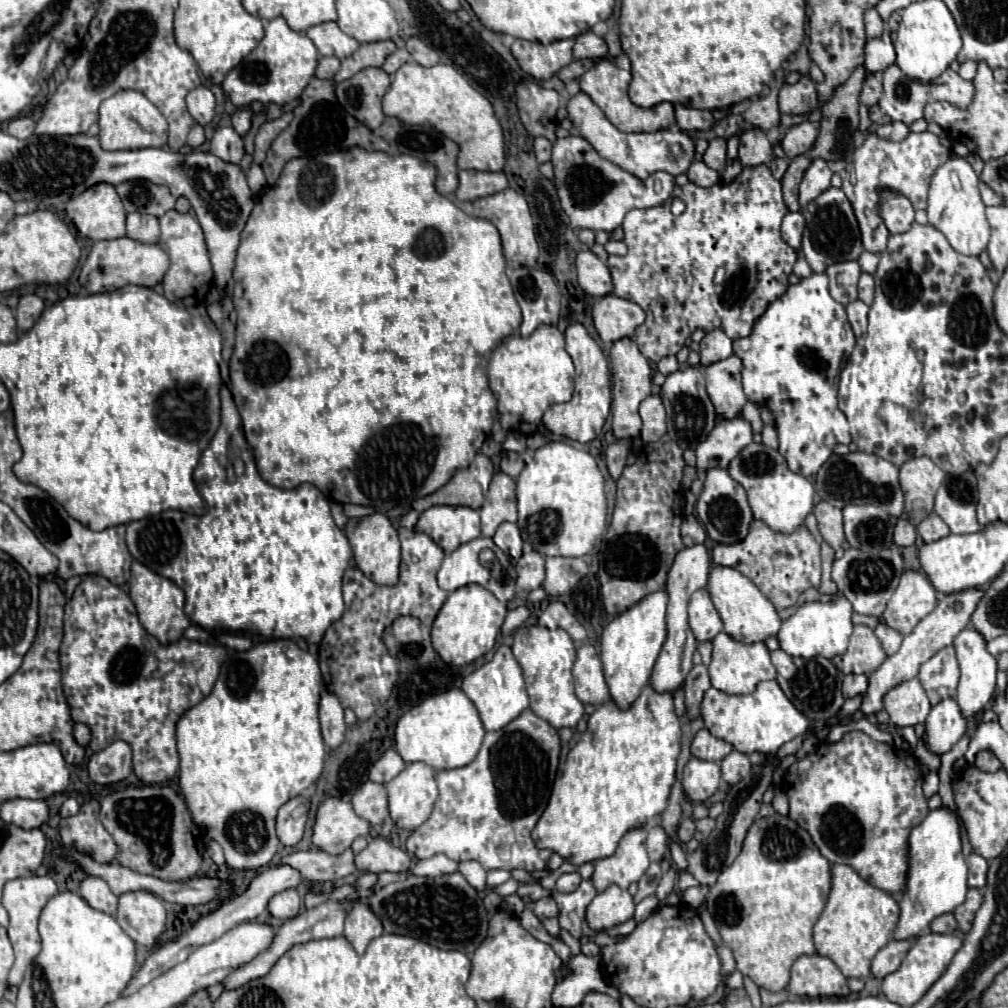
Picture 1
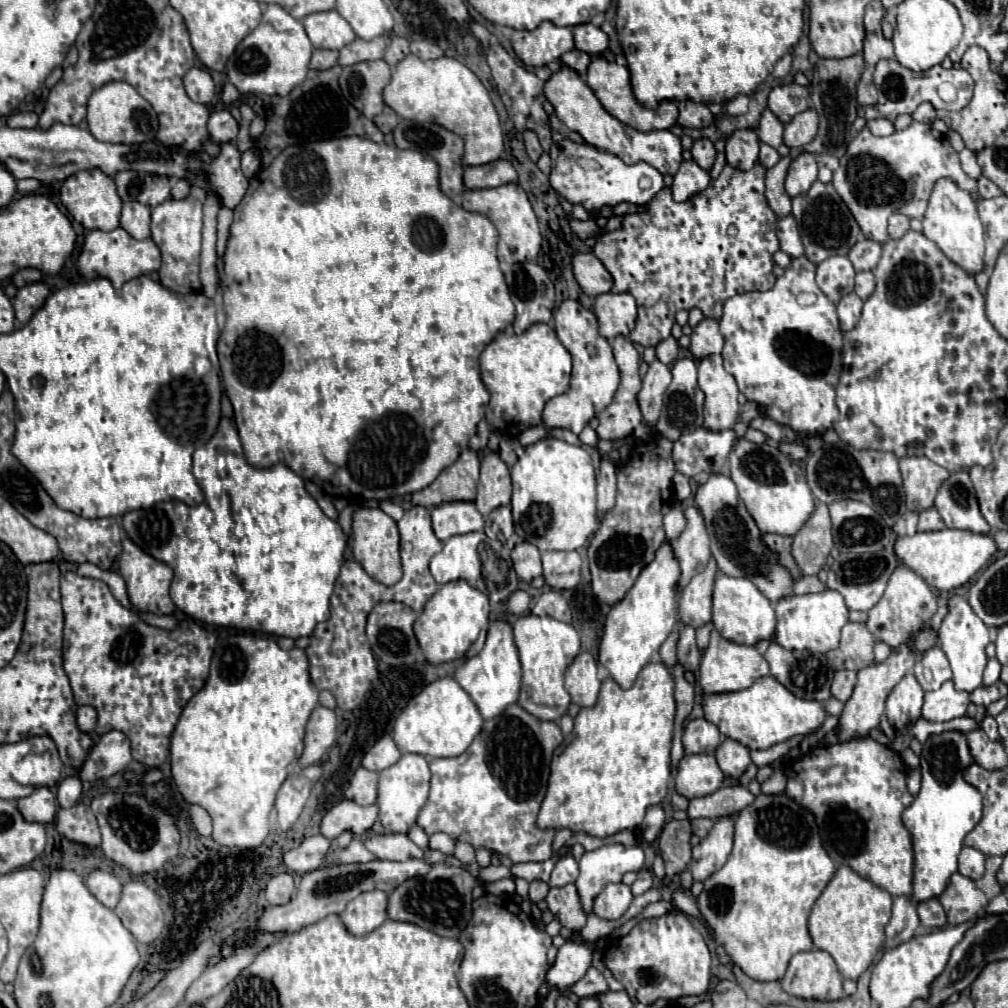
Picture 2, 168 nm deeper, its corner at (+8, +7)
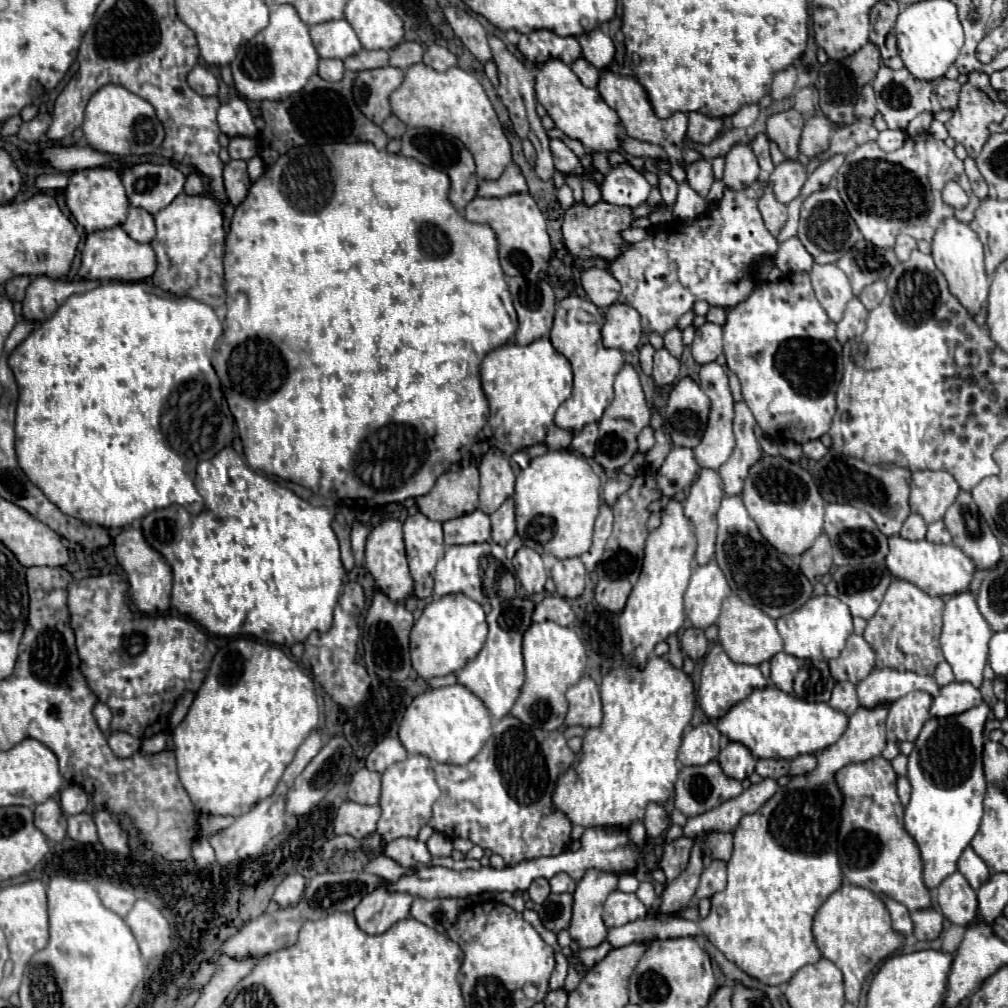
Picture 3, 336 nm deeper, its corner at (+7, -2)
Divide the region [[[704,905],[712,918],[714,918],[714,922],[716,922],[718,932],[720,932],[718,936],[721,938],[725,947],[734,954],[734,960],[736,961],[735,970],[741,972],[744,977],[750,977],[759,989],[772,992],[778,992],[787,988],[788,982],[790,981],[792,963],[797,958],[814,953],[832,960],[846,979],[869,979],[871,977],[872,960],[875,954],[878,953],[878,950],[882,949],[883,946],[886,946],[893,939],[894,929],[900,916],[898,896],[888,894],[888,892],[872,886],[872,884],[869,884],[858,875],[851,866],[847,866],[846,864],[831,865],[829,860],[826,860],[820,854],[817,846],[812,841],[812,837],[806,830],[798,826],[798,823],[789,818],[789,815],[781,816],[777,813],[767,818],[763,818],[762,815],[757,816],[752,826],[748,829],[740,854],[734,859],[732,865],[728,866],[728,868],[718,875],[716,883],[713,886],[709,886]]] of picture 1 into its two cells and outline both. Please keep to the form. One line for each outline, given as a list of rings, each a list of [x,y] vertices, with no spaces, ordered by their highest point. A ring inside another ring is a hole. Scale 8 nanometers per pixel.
[[[775,813],[767,818],[763,818],[762,815],[759,815],[748,829],[740,854],[734,859],[732,865],[728,866],[728,868],[718,875],[716,883],[714,883],[713,886],[709,886],[704,905],[712,918],[714,918],[714,922],[716,922],[718,932],[720,932],[718,936],[721,938],[725,947],[734,954],[734,960],[736,961],[735,970],[741,972],[744,977],[750,977],[752,981],[757,984],[759,989],[772,992],[785,990],[790,981],[792,963],[800,956],[816,953],[813,941],[813,929],[814,924],[816,924],[818,918],[820,918],[820,914],[822,914],[826,902],[828,901],[831,887],[830,867],[831,863],[820,854],[810,834],[801,828],[801,826],[798,826],[798,823],[789,818],[789,815],[781,816]]]
[[[846,864],[831,865],[830,875],[828,901],[813,929],[816,953],[832,960],[846,979],[869,979],[875,954],[893,939],[900,916],[898,896],[872,886]]]

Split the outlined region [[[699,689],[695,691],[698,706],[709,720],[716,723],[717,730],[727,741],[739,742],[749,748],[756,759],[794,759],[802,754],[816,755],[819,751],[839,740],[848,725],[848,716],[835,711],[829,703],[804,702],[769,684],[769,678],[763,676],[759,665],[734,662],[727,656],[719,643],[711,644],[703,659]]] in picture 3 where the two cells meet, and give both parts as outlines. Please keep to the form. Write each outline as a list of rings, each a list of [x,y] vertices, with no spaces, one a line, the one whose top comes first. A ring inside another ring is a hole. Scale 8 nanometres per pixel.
[[[719,643],[711,644],[703,659],[699,689],[695,691],[698,706],[706,714],[709,720],[715,721],[741,700],[745,700],[755,689],[765,688],[769,684],[769,678],[763,676],[759,665],[742,664],[734,662],[727,656]]]
[[[768,684],[765,688],[755,689],[715,723],[725,740],[743,744],[756,759],[790,760],[802,754],[816,755],[837,742],[847,728],[848,716],[835,711],[829,703],[804,702]]]

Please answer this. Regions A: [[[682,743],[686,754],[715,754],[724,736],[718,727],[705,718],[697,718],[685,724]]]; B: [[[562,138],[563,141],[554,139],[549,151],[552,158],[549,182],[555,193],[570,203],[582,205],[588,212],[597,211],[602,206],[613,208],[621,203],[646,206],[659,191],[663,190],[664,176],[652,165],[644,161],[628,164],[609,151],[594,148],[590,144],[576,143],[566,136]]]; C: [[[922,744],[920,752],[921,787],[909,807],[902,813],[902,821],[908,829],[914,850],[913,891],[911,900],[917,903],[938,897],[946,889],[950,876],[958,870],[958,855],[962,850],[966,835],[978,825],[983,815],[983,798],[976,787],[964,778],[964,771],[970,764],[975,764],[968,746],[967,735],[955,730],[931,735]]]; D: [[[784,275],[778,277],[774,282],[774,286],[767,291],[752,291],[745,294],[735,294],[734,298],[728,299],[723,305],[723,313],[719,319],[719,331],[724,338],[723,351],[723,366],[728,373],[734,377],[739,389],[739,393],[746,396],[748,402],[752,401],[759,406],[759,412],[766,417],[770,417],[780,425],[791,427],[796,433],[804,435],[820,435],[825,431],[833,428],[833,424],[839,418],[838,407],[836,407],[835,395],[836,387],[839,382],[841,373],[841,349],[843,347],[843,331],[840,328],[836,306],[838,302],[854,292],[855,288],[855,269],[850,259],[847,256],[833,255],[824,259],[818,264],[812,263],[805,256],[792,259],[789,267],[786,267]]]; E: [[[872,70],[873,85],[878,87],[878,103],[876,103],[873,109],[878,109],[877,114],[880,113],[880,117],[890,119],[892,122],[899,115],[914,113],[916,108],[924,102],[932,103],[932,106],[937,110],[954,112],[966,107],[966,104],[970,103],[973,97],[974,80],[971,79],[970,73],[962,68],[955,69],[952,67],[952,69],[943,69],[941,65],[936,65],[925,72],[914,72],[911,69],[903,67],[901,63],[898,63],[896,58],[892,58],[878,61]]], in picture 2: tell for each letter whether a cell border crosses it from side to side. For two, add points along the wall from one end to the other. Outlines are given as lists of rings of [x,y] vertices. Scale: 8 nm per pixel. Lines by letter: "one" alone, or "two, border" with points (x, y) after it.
A: one
B: one
C: one
D: two, border (816, 264), (815, 283), (835, 306)
E: one

